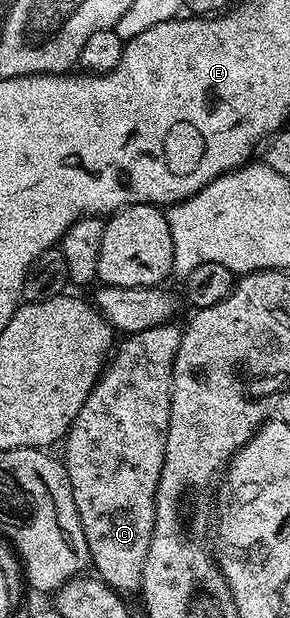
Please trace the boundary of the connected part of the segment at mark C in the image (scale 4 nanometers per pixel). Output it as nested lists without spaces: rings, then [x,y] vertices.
[[[171,321],[164,325],[156,325],[152,329],[144,329],[135,335],[127,335],[117,344],[116,350],[111,354],[105,371],[98,379],[98,384],[88,393],[80,413],[76,413],[74,423],[70,426],[70,432],[65,437],[64,462],[66,472],[72,481],[72,497],[76,501],[76,513],[80,513],[80,525],[84,525],[84,541],[88,541],[90,550],[90,562],[97,578],[107,583],[111,589],[117,591],[123,597],[137,596],[142,590],[142,578],[144,577],[144,561],[148,557],[150,542],[154,536],[154,502],[158,499],[158,482],[164,465],[164,453],[168,445],[170,394],[172,393],[172,377],[174,376],[174,362],[176,353],[180,349],[183,328],[177,327],[177,322]]]

